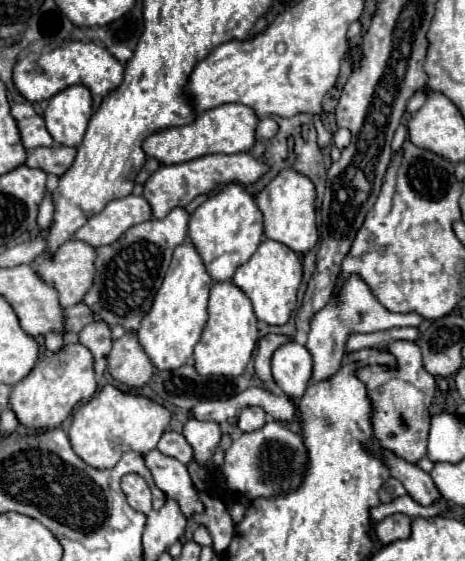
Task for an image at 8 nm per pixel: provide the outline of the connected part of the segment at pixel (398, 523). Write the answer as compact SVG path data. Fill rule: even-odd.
M396 513L396 515L390 515L384 521L380 521L374 527L374 531L376 531L376 537L386 545L386 543L398 541L398 539L408 539L410 537L410 525L412 525L412 519L408 515Z

